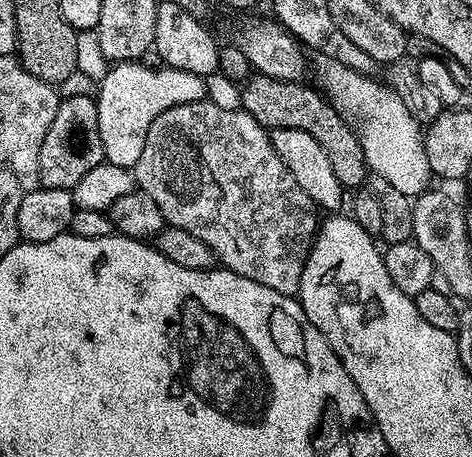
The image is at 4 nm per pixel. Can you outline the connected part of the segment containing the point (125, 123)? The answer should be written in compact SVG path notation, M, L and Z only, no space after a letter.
M140 61L113 64L98 81L94 100L98 107L98 131L102 134L104 160L117 167L135 170L150 131L150 123L162 111L182 103L205 100L205 78L190 71L152 67Z

